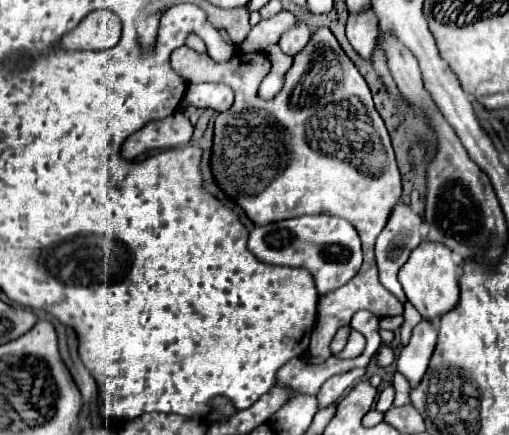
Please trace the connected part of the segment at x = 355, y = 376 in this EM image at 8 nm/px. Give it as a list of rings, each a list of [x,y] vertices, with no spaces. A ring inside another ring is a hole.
[[[356,368],[348,373],[340,373],[340,375],[334,375],[332,379],[328,379],[322,387],[332,387],[332,391],[320,389],[318,395],[322,395],[322,405],[330,405],[332,401],[338,401],[364,373],[366,373],[365,368]]]

